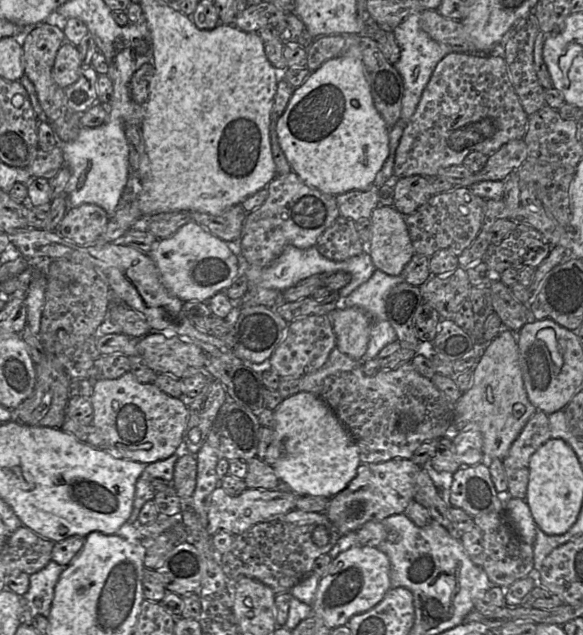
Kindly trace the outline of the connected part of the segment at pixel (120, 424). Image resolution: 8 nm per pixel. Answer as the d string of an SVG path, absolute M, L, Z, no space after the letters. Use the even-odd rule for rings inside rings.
M130 372L117 379L93 381L90 401L93 407L92 425L107 438L107 444L121 453L123 459L151 464L169 458L183 443L189 414L187 400L169 396L154 383L140 383Z

